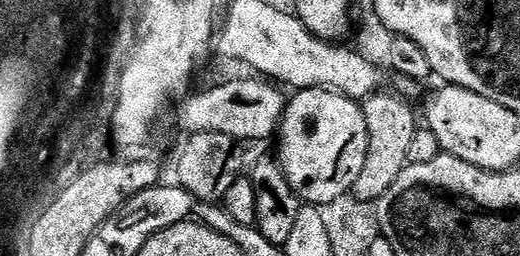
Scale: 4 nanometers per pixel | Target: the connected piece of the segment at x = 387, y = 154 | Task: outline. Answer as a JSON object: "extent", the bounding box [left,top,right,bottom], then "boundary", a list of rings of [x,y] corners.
{"extent":[351,92,419,203],"boundary":[[[385,92],[372,93],[361,105],[363,119],[367,119],[367,163],[363,163],[363,171],[359,171],[359,179],[355,179],[351,190],[352,196],[359,202],[376,203],[383,195],[387,195],[387,191],[391,191],[391,183],[399,179],[409,164],[407,151],[411,148],[411,139],[419,127],[418,114],[416,117],[409,106],[412,104],[400,92]]]}

